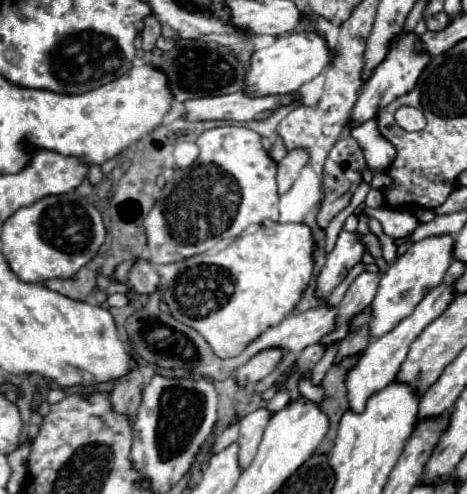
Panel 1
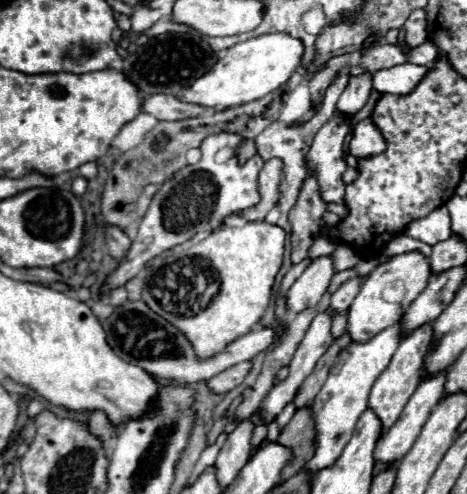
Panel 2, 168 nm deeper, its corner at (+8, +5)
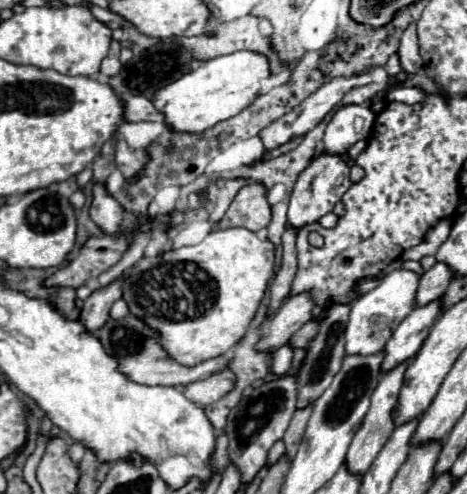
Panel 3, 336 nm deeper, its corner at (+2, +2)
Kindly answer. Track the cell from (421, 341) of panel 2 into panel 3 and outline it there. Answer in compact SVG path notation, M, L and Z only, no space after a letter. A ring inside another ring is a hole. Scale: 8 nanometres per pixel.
M400 363L398 367L394 367L394 371L388 371L378 387L374 389L372 393L372 403L370 403L370 409L362 421L362 427L356 431L352 443L350 443L350 449L346 453L346 459L344 459L344 465L348 469L348 473L352 475L364 475L368 469L370 469L370 463L376 459L378 451L384 447L384 443L390 439L392 431L394 431L394 423L392 423L392 409L396 407L396 401L398 401L398 393L400 393L400 387L402 387L402 379L404 379L404 371L406 371L406 363Z

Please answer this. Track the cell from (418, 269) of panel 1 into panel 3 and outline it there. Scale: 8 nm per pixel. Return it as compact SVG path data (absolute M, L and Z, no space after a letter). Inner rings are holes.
M396 269L388 273L376 289L368 291L364 297L358 297L352 303L350 311L350 321L346 325L344 337L346 337L346 355L374 355L380 353L390 335L394 333L394 327L410 315L414 309L414 299L418 291L418 275L406 269Z

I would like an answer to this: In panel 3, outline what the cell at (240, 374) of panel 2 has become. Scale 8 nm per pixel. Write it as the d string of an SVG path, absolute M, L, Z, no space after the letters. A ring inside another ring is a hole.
M222 369L222 371L210 375L210 377L202 379L202 381L190 383L188 387L182 389L182 393L192 403L196 403L200 407L206 407L206 405L218 401L220 397L224 397L226 393L230 393L232 387L234 387L234 381L236 381L234 373L230 369Z

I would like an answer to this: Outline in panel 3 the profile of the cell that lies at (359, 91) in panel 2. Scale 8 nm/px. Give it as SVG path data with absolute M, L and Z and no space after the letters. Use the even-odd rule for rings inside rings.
M368 105L340 107L324 131L322 151L328 155L344 157L356 141L370 137L374 119L376 115L372 113L372 109L368 109Z

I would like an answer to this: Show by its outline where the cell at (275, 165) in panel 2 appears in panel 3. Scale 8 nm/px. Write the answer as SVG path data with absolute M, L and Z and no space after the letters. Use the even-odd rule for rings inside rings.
M258 183L244 185L234 201L230 203L220 227L246 227L250 231L260 231L270 223L270 203L266 199L266 189Z

